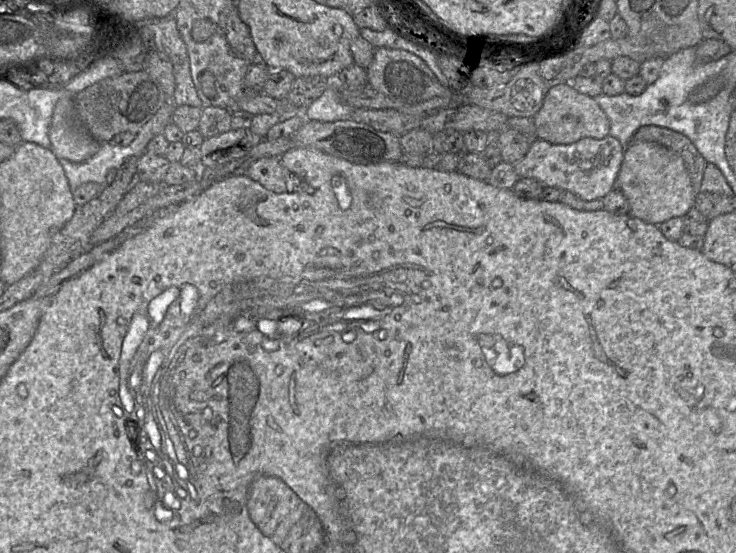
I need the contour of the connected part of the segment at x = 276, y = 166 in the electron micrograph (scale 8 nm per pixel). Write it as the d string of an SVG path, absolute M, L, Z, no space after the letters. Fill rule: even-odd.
M280 157L260 158L248 166L245 174L270 191L283 193L287 189Z

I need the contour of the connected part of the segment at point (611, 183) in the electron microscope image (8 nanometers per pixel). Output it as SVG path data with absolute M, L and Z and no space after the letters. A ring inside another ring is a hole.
M610 135L602 139L582 138L571 144L553 144L535 139L526 155L513 166L519 178L533 178L544 186L569 191L582 200L602 199L617 186L622 164L623 145Z

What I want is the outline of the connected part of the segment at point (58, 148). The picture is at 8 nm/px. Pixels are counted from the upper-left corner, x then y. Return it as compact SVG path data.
M67 93L56 103L49 127L50 149L58 159L83 162L100 148L94 139L77 121L74 94Z

